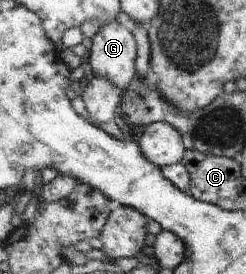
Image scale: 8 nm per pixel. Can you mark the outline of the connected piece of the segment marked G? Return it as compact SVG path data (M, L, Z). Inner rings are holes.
M115 21L100 27L91 39L87 60L94 76L109 80L124 92L138 77L136 36L126 24Z

